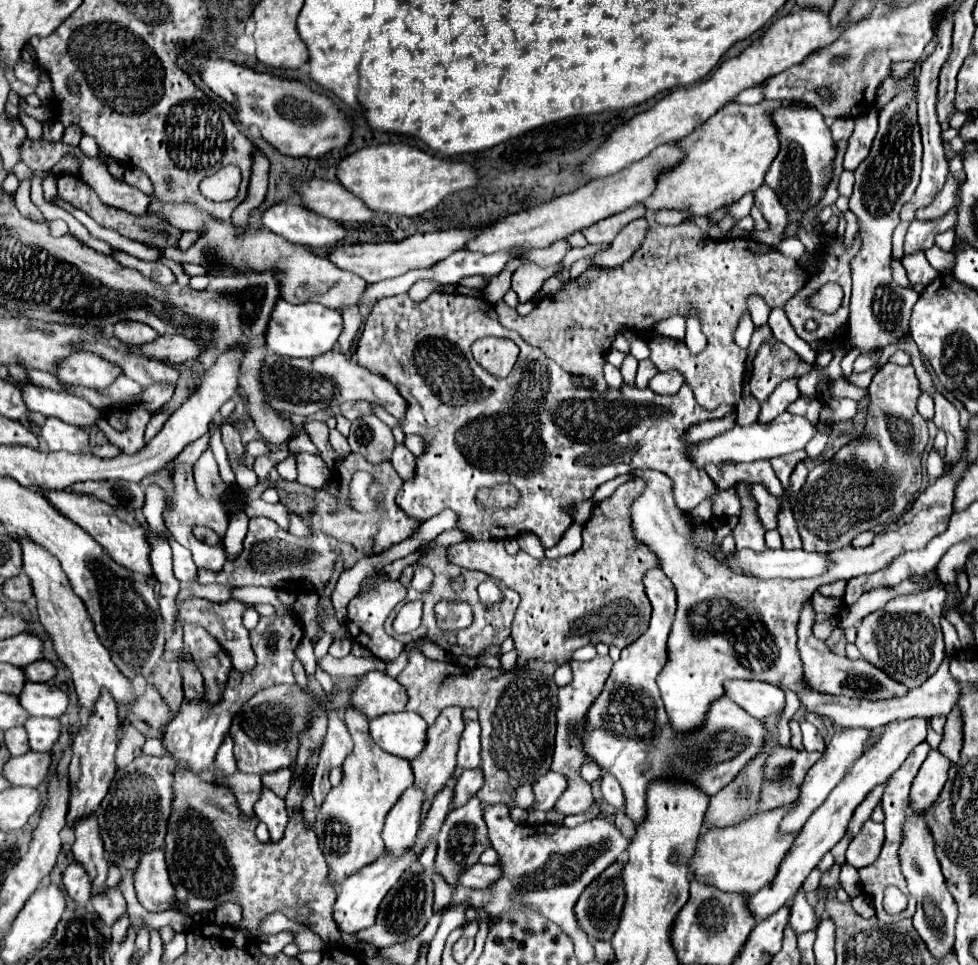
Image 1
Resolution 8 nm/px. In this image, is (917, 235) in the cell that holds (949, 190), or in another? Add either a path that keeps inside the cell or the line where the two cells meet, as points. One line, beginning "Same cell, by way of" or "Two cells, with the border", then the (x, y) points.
Two cells, with the border (915, 218), (918, 221), (935, 221), (941, 219), (942, 217), (945, 217), (953, 208), (955, 208)

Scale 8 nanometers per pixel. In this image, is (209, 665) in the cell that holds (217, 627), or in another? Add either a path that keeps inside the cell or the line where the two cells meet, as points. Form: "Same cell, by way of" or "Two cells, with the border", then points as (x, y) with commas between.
Two cells, with the border (183, 624), (194, 624), (203, 627), (231, 657), (233, 665)

